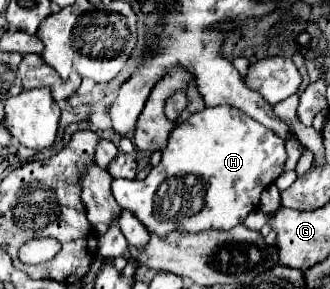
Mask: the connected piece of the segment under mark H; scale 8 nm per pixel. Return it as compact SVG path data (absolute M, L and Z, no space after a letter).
M217 105L193 113L185 123L175 125L169 133L167 147L161 151L159 165L153 167L143 181L113 179L111 193L123 209L133 211L151 233L161 233L161 237L173 231L175 225L185 231L231 229L233 225L243 223L251 211L259 209L259 195L285 171L285 159L285 141L275 131L235 107Z

